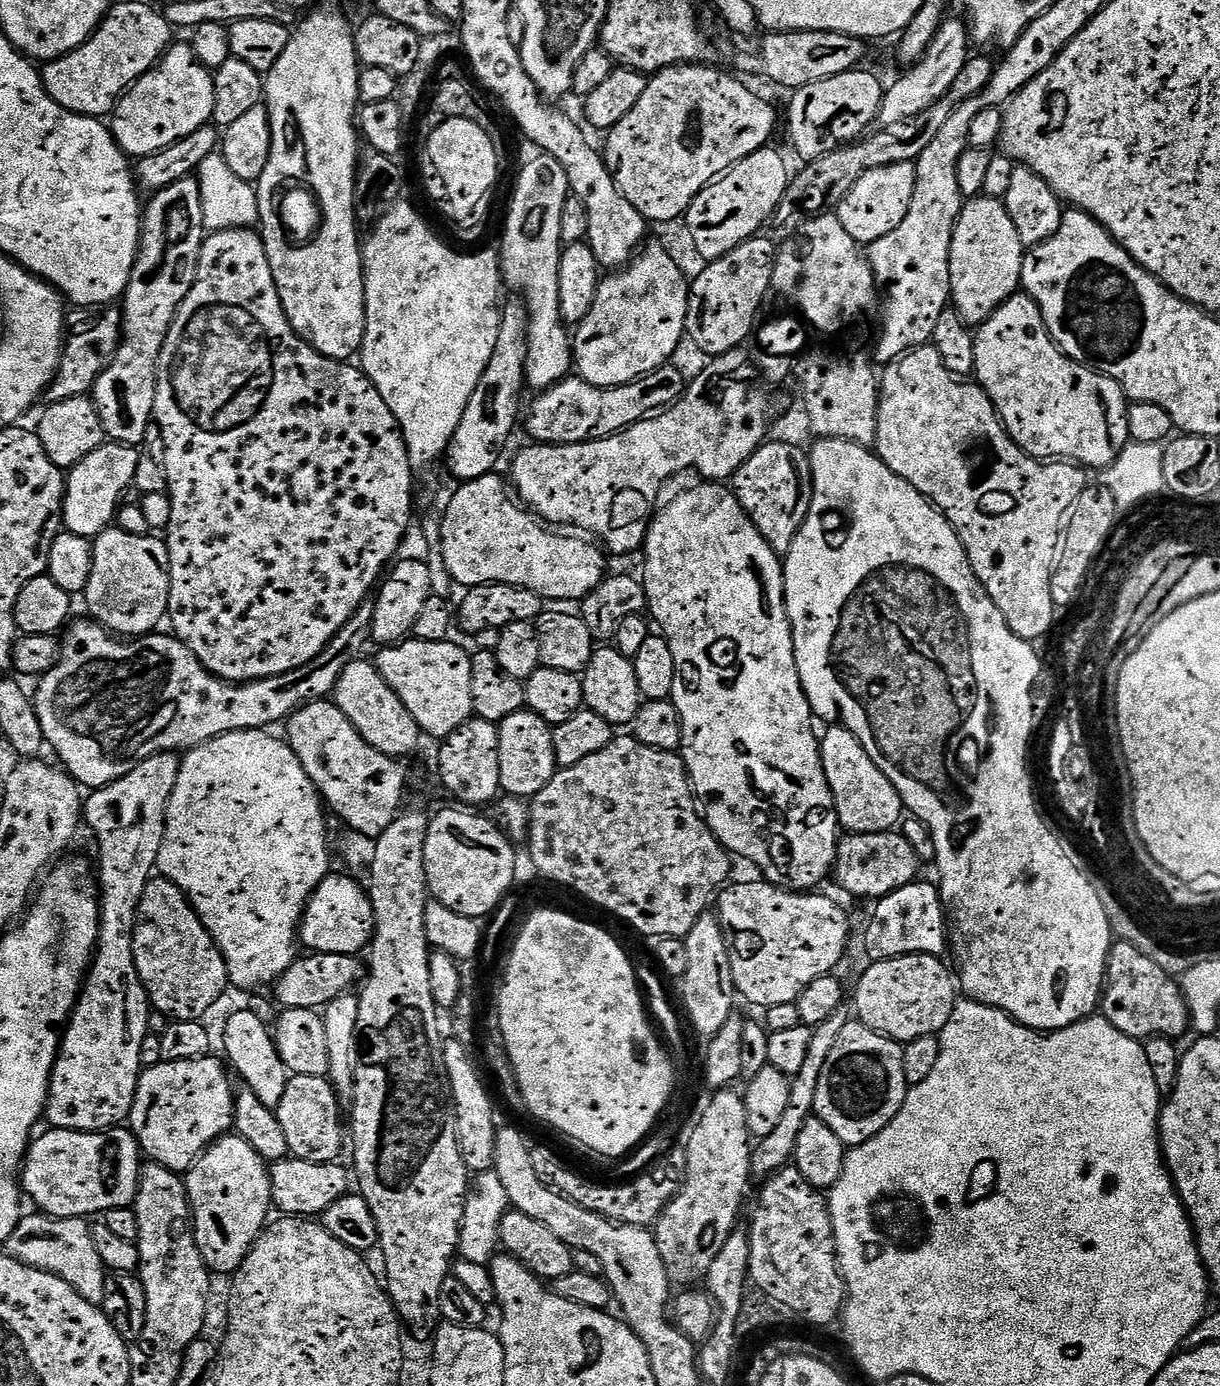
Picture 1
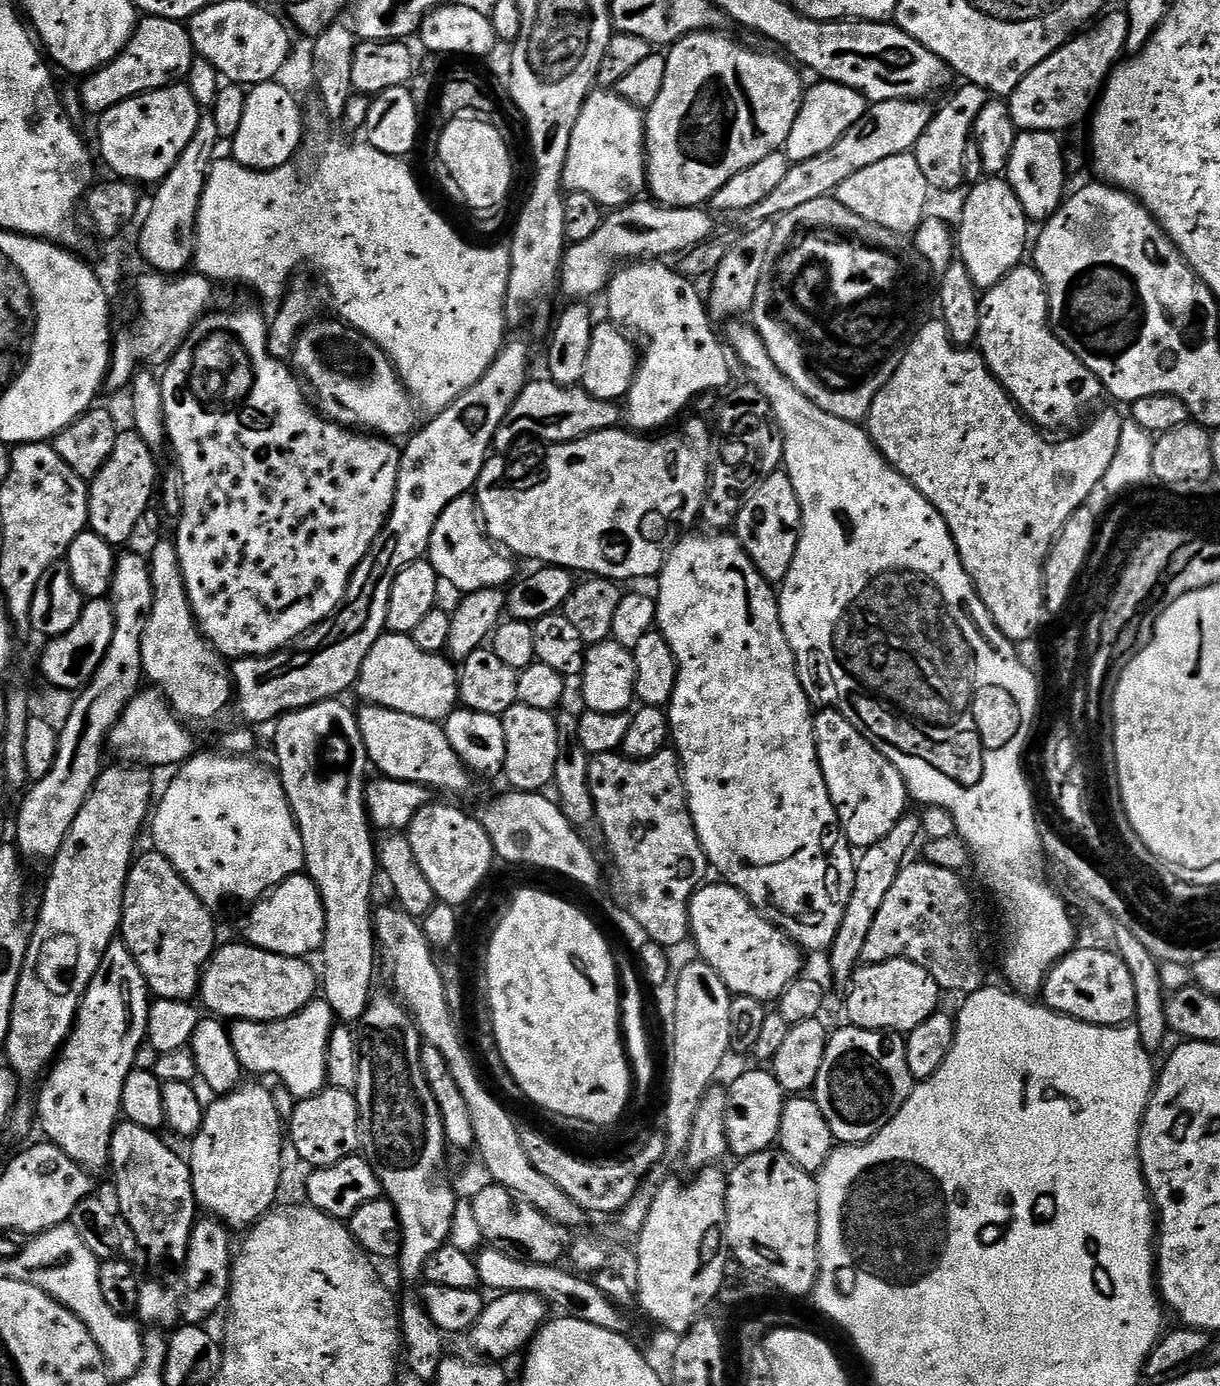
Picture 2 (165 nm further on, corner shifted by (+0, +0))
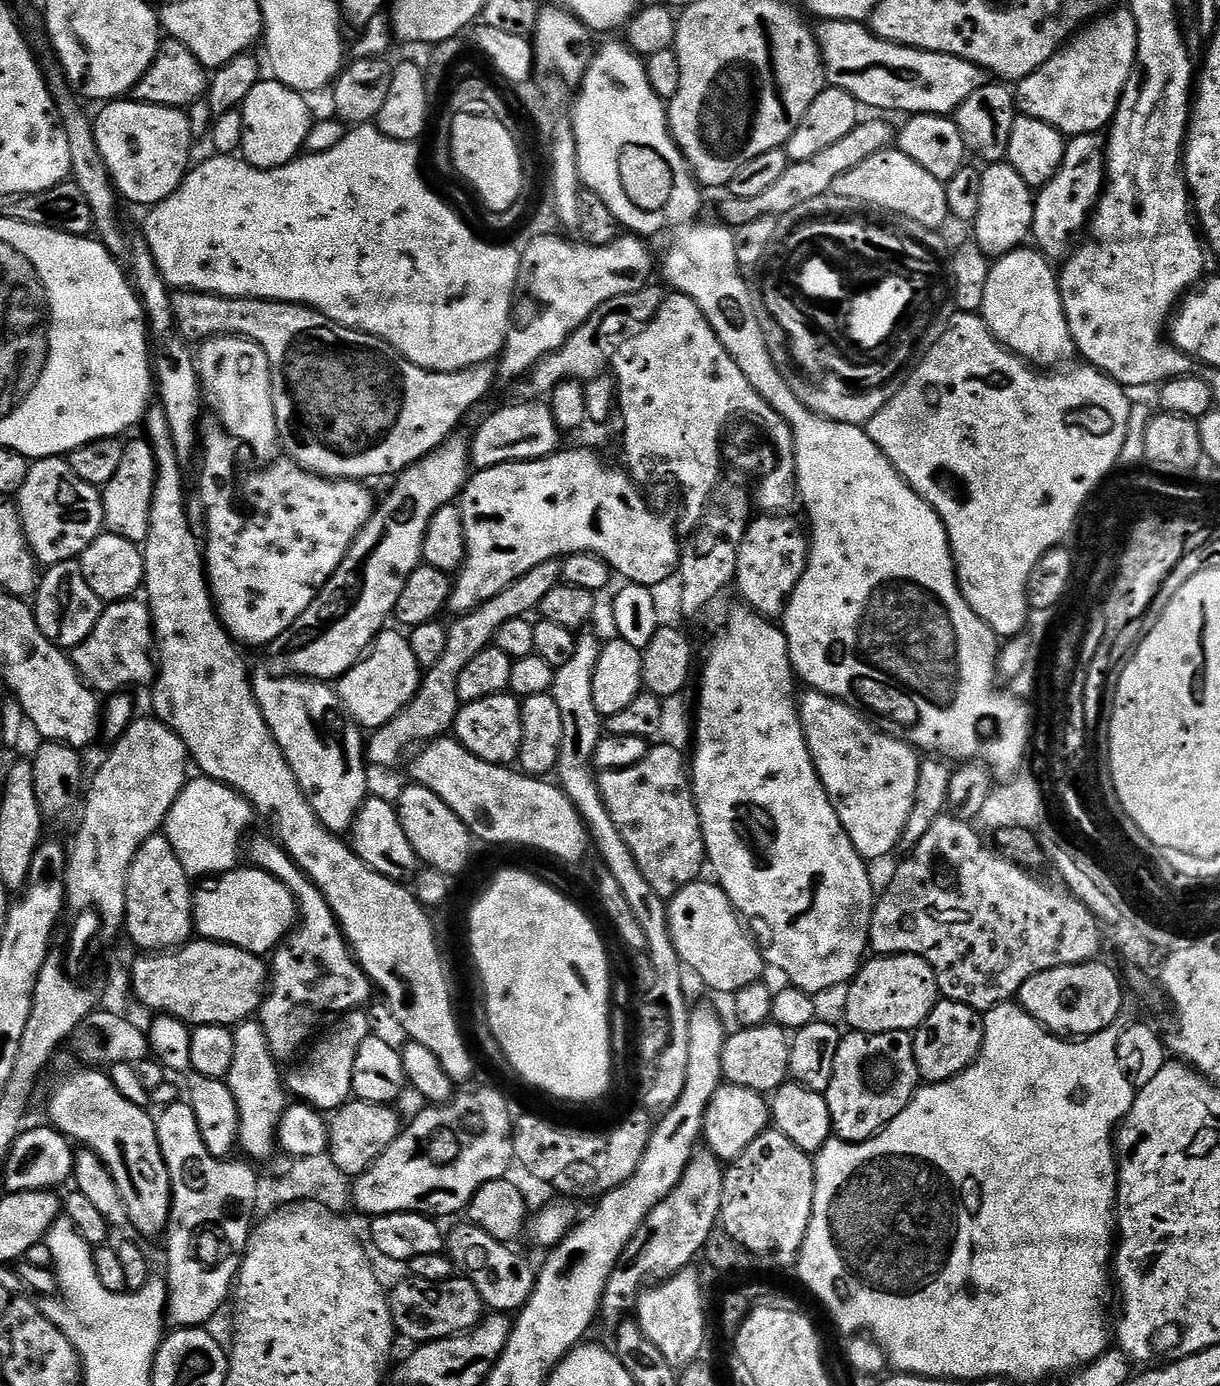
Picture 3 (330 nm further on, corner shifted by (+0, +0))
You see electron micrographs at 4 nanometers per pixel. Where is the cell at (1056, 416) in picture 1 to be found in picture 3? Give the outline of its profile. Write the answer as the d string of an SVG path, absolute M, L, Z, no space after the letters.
M1035 247L1015 248L992 264L979 315L984 317L989 332L1003 348L1033 366L1051 369L1064 362L1059 360L1066 359L1068 351L1073 351L1072 335L1060 297L1057 269Z

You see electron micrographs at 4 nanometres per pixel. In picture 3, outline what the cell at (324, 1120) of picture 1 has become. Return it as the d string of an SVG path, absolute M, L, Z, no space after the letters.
M349 1099L334 1112L328 1124L328 1146L334 1166L350 1178L361 1176L400 1136L402 1123L395 1107L365 1100Z

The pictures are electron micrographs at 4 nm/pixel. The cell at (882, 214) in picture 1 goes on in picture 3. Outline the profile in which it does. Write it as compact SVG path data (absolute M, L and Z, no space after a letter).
M889 146L883 152L870 154L866 162L858 162L854 170L846 170L846 174L834 178L831 192L838 194L838 198L855 198L857 202L866 202L869 208L902 214L914 218L914 222L922 222L922 226L940 230L950 220L944 186L945 181L934 178L930 170L922 170L914 158Z

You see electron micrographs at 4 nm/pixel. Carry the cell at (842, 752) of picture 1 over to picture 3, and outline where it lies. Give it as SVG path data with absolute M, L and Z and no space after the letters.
M824 692L805 693L798 700L800 721L818 778L854 850L866 862L880 860L900 845L910 806L914 806L921 757L907 740L877 730L849 704Z

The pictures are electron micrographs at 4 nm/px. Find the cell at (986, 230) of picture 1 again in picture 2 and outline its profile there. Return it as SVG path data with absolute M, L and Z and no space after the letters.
M981 178L967 192L964 209L960 212L958 260L966 266L966 270L970 270L970 278L974 278L977 288L987 290L1002 282L1007 272L1021 267L1024 247L1030 244L1030 221L1007 179Z

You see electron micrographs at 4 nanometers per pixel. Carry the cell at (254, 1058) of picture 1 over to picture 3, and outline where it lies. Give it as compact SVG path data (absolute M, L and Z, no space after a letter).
M356 1009L343 1016L319 1046L314 1054L314 1072L310 1072L302 1078L303 1103L320 1112L335 1112L341 1105L347 1103L351 1097L353 1086L354 1060L357 1058L358 1048L366 1037L372 1034L370 1018L365 1009Z

